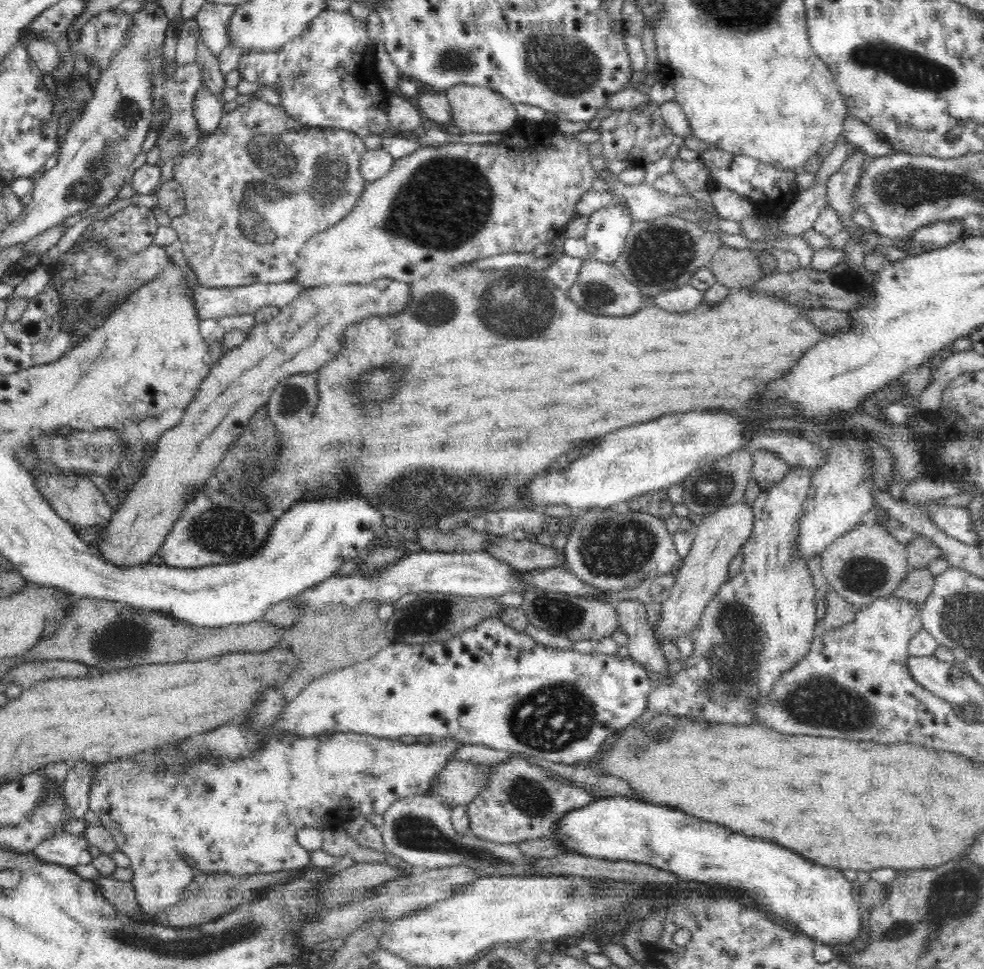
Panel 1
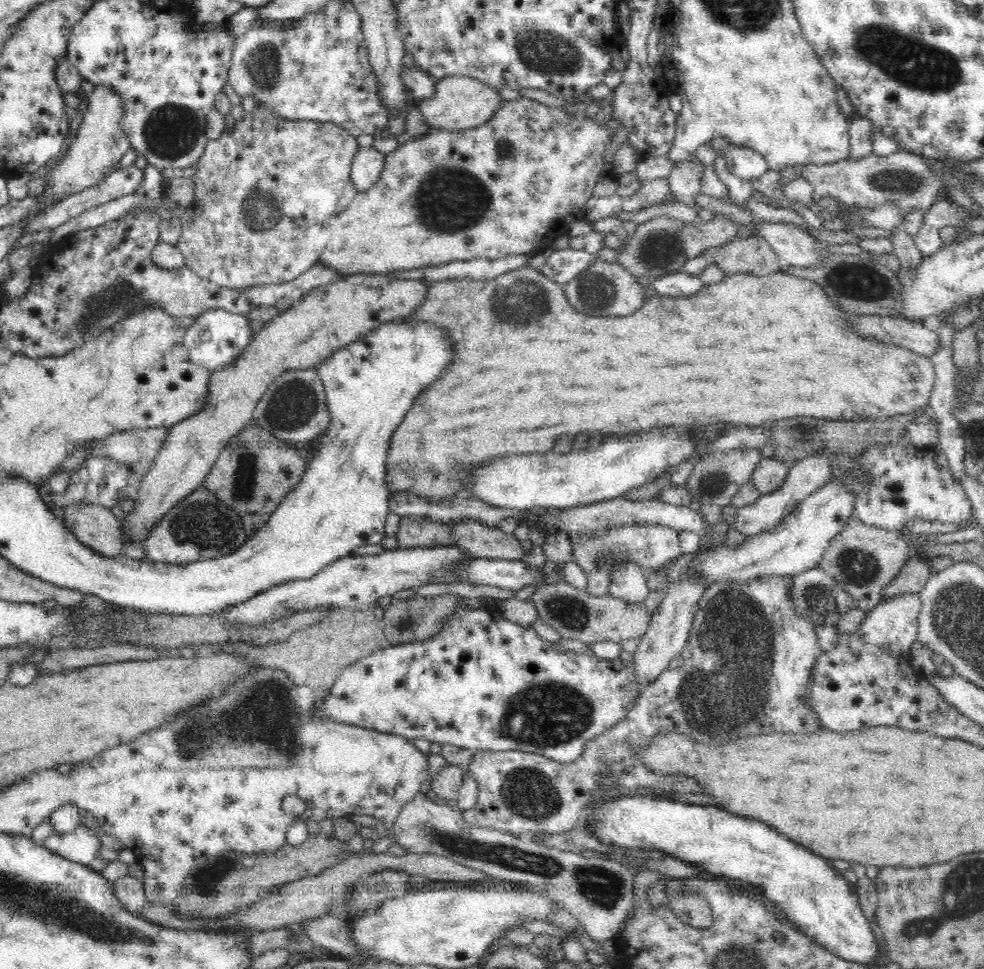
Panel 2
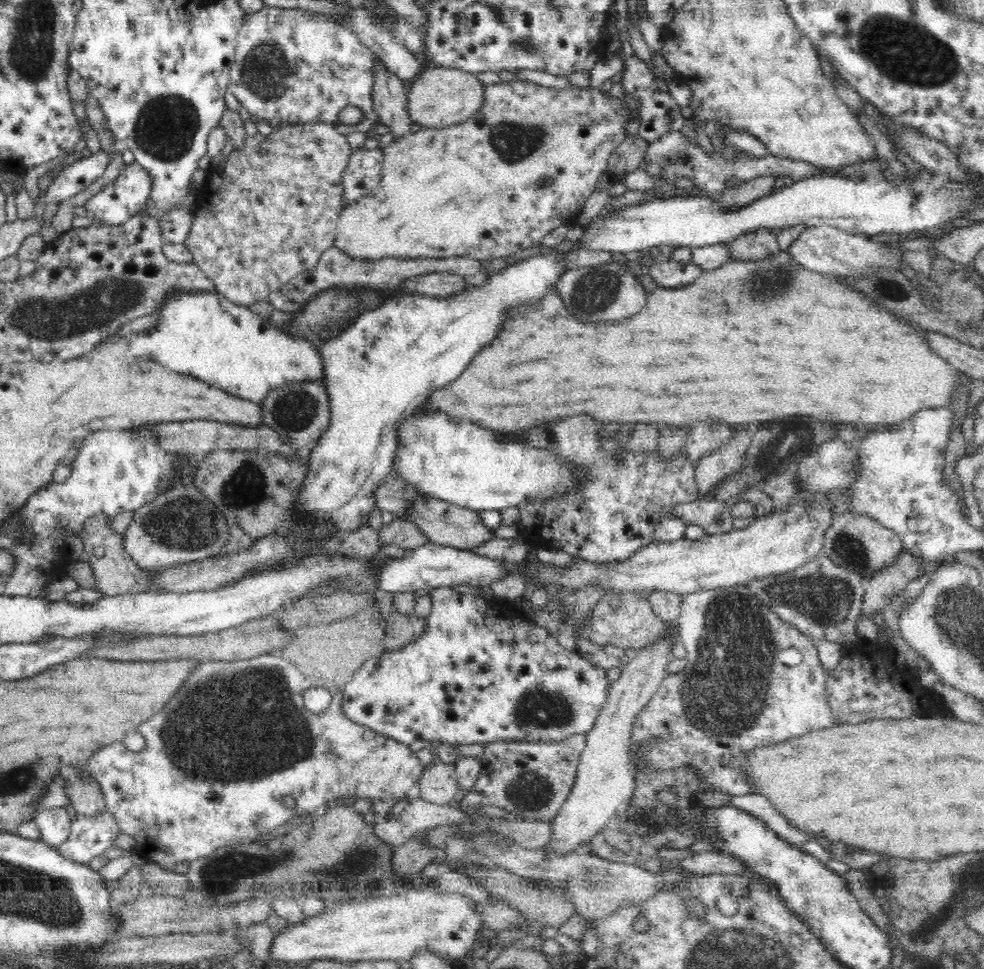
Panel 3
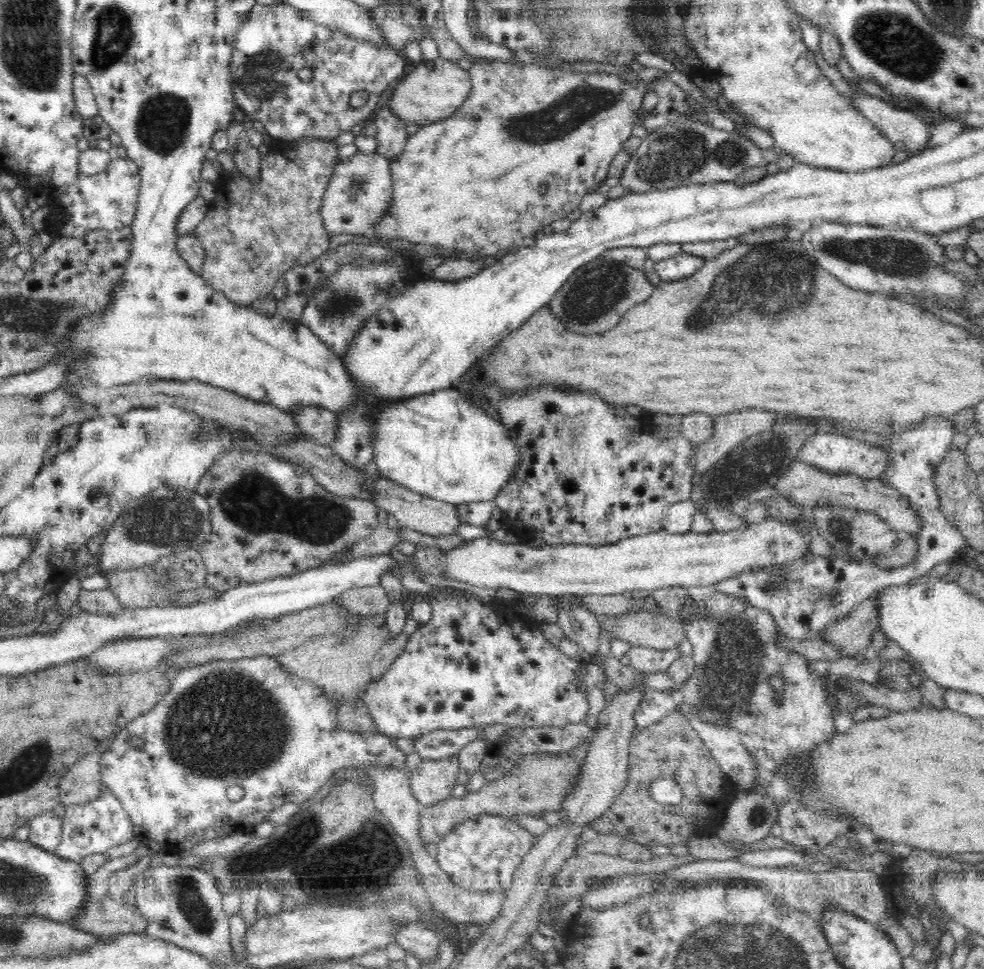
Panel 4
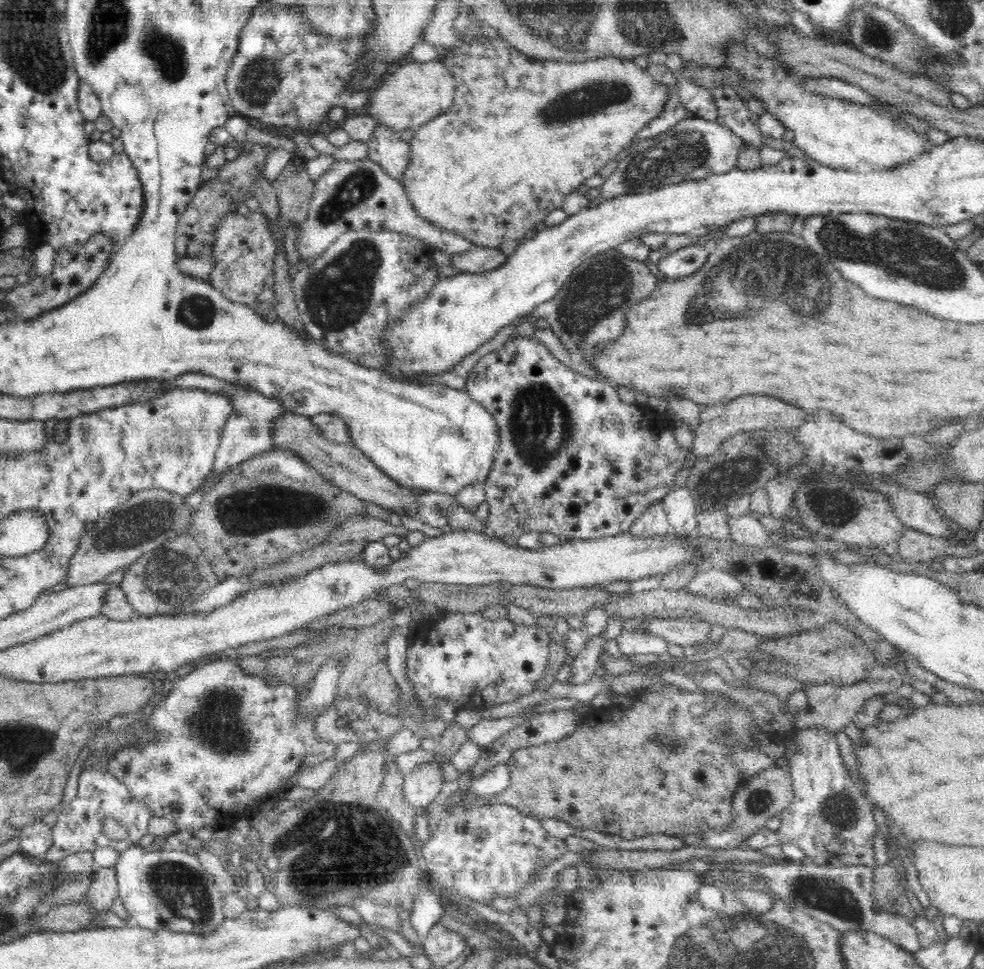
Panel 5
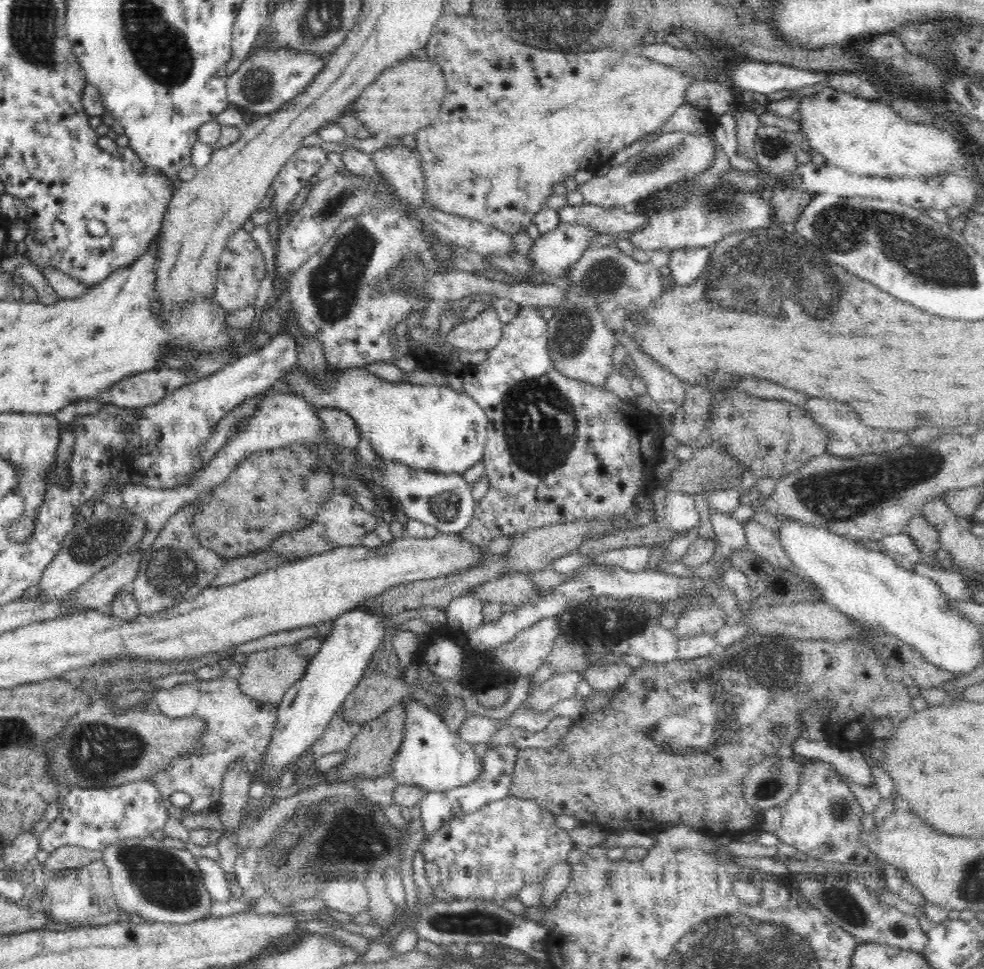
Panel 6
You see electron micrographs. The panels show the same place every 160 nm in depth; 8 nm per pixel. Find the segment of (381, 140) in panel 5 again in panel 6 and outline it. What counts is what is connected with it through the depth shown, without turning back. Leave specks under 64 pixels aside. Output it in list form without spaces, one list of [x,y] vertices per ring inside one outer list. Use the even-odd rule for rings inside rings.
[[[402,145],[386,147],[374,152],[372,160],[376,169],[385,179],[386,185],[395,191],[397,198],[409,208],[420,208],[426,204],[425,175],[420,156]]]

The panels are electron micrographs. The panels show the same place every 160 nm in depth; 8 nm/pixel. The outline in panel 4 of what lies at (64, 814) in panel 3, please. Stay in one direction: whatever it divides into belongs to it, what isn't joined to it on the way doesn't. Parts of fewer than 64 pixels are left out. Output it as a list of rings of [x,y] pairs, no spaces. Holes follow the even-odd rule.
[[[52,811],[38,814],[29,822],[28,841],[36,846],[54,852],[62,838],[62,825],[59,816]]]

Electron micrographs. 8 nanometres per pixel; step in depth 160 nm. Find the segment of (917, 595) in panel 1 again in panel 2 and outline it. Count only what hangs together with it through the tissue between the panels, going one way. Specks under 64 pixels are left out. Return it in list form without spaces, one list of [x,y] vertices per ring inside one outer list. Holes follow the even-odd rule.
[[[912,556],[900,569],[895,579],[884,587],[884,598],[890,599],[904,594],[919,594],[928,582],[932,569],[928,561]]]

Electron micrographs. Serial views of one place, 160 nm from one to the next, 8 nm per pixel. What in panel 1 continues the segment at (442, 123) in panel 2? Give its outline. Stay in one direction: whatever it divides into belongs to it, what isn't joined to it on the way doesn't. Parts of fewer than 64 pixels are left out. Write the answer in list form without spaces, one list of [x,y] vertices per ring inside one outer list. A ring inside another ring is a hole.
[[[454,85],[446,92],[446,98],[452,110],[454,126],[462,133],[502,133],[518,120],[518,114],[512,102],[504,98],[500,93],[478,85]]]

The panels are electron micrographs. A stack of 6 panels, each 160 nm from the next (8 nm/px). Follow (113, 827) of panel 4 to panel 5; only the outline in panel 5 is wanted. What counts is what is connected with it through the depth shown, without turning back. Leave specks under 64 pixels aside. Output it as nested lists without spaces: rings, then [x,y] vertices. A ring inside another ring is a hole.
[[[86,770],[78,778],[76,797],[69,804],[61,805],[57,809],[57,822],[52,827],[52,846],[42,855],[42,860],[56,863],[66,855],[80,851],[94,852],[96,848],[111,846],[118,853],[138,842],[142,836],[148,834],[148,824],[154,818],[148,803],[144,799],[136,799],[124,782],[116,779],[112,773]],[[111,816],[126,828],[126,839],[110,839],[102,832],[102,820]]]

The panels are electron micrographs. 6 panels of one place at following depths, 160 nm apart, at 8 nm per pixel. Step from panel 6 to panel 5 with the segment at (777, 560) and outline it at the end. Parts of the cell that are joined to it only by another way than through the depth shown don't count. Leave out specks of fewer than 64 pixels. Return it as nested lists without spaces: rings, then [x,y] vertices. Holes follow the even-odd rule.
[[[751,512],[738,517],[728,515],[728,525],[730,538],[741,545],[760,549],[771,546],[766,528]]]

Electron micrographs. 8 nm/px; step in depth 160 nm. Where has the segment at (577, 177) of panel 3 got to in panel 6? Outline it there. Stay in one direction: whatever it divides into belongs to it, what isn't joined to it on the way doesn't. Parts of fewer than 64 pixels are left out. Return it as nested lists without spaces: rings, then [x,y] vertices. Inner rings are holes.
[[[445,11],[438,17],[435,29],[427,40],[424,49],[427,52],[427,58],[442,69],[447,82],[439,116],[431,125],[414,134],[416,152],[420,156],[420,164],[425,175],[427,190],[424,199],[426,199],[426,204],[448,214],[470,218],[512,234],[527,230],[532,217],[544,208],[543,203],[553,193],[555,184],[566,184],[567,180],[568,185],[568,179],[573,181],[574,174],[579,170],[587,171],[590,166],[594,166],[598,162],[606,162],[618,150],[659,131],[664,124],[669,122],[677,108],[686,103],[686,90],[692,82],[696,81],[696,77],[692,73],[684,73],[676,67],[654,62],[632,50],[615,51],[608,47],[593,51],[580,51],[579,53],[540,50],[512,39],[506,31],[498,29],[492,19],[476,17],[472,14],[458,15],[449,11]]]

